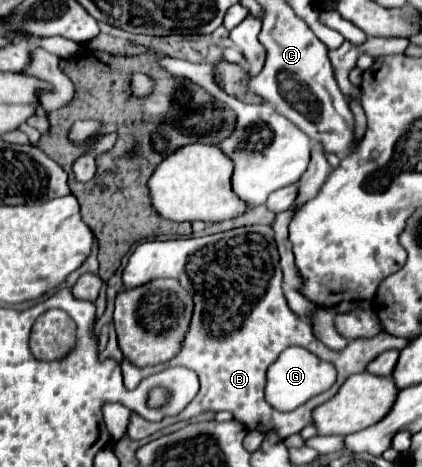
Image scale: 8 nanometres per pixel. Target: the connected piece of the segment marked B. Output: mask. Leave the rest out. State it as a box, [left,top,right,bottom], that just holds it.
[124,225,406,439]

